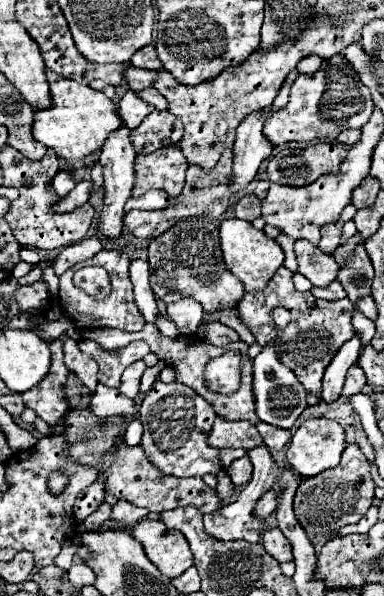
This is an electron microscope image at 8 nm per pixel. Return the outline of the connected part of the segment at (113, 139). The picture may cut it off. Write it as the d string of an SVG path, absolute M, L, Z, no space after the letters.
M125 126L118 128L113 132L113 136L109 136L109 140L105 140L99 156L99 164L103 164L103 178L105 178L105 186L103 186L105 208L99 220L99 234L105 238L117 238L121 234L123 208L125 208L125 202L131 198L131 190L135 184L135 150L131 146L129 135L130 129Z

